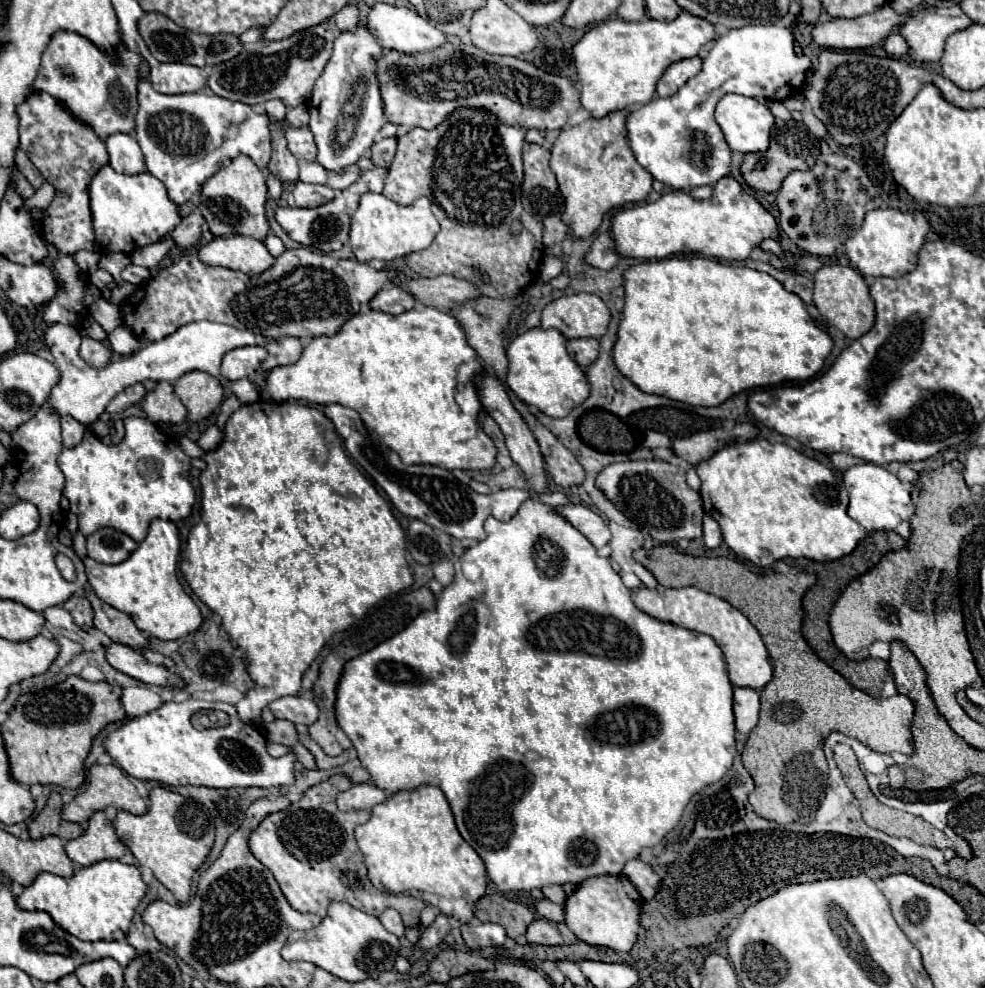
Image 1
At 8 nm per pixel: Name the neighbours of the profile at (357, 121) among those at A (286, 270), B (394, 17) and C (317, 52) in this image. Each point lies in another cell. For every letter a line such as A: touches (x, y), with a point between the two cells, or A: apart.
A: apart
B: touches (373, 37)
C: touches (322, 72)

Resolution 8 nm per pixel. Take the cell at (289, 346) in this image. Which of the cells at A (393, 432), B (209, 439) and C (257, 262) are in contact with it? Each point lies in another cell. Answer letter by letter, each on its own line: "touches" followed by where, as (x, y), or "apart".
A: touches (289, 363)
B: apart
C: apart

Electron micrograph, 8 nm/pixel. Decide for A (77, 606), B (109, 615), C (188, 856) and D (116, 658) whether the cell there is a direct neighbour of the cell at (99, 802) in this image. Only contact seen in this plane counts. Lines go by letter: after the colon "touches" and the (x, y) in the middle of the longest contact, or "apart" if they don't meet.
A: apart
B: apart
C: touches (135, 813)
D: apart

